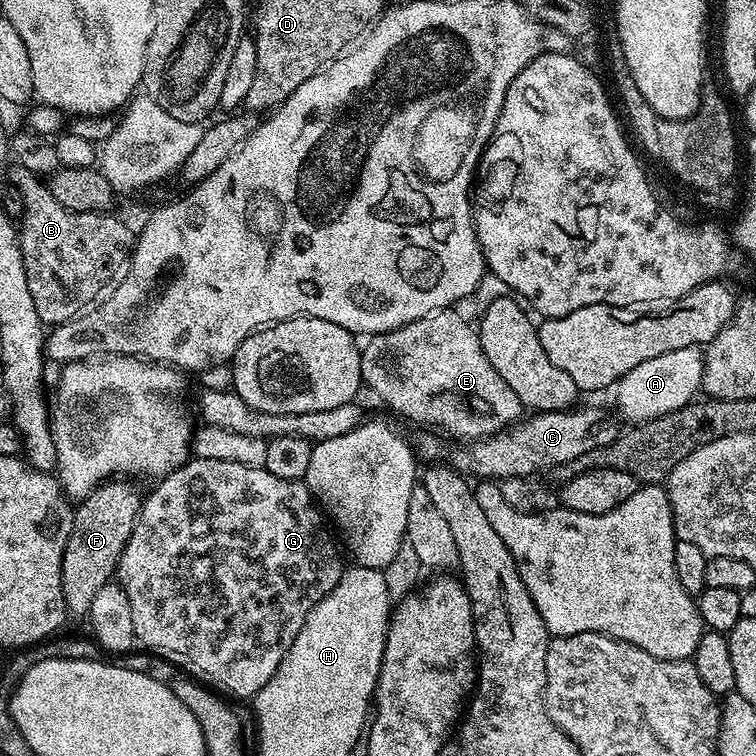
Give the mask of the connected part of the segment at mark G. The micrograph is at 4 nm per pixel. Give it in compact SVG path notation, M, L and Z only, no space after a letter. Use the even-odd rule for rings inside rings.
M279 436L267 441L266 462L263 468L242 465L240 462L222 461L218 458L189 458L181 468L175 468L169 476L163 477L162 482L153 487L157 488L149 496L147 493L143 497L136 525L130 534L130 542L126 542L122 558L116 567L115 579L122 586L122 590L126 590L126 598L130 598L130 618L134 618L137 641L141 645L144 643L148 648L161 648L164 652L173 652L178 659L185 660L194 671L201 672L209 685L215 686L229 697L255 698L262 686L266 686L266 682L274 678L274 670L278 670L294 638L298 638L298 630L302 630L310 610L315 604L322 602L322 598L330 594L330 590L334 590L346 567L345 561L340 561L341 549L326 523L325 513L313 500L312 492L303 481L306 470L310 467L312 445L312 441L301 436Z

